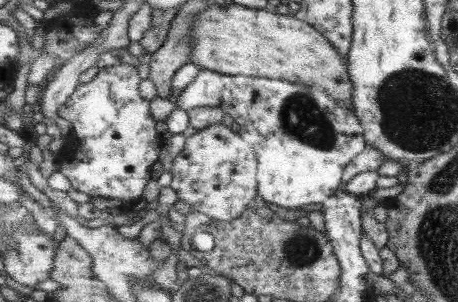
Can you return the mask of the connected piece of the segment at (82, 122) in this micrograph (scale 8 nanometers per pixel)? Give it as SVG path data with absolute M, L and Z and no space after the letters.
M117 64L100 69L92 81L81 83L71 95L65 107L61 107L59 115L71 124L71 134L75 134L77 146L71 148L81 162L101 162L101 164L60 164L60 171L69 178L75 190L80 190L89 196L113 198L123 203L131 202L140 209L143 204L143 192L151 180L151 166L159 161L164 139L157 132L157 120L152 117L152 102L141 96L139 84L143 78L139 70L132 64Z

